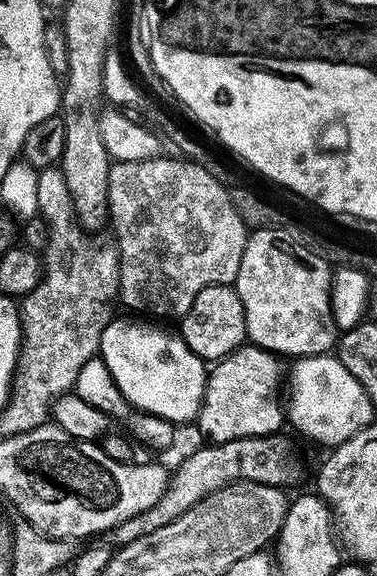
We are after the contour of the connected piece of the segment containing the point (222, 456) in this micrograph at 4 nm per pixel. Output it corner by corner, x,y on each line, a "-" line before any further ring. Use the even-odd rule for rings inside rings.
284,434
269,436
250,436
237,438
224,444
204,443
204,448
191,452
170,473
165,494
149,510
129,518
129,522
121,522
113,529
114,543
122,546
129,542
137,542
137,538
145,538
145,534
153,534
161,526
169,526
181,514
188,512
197,502
209,498
217,490
230,484
238,484
240,480
252,480
254,484
274,484
288,486
295,484
303,476
303,464
299,461
299,452
295,444

